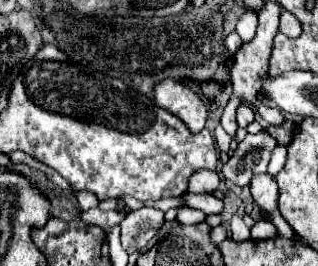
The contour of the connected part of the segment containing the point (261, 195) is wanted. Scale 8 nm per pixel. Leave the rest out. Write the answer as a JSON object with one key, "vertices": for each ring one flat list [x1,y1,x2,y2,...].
{"vertices":[[258,174,250,182,250,190,254,196,254,202,268,214,268,220,278,228,278,236,294,238,294,230,288,226,288,222,278,212,278,188,276,180,270,174]]}

